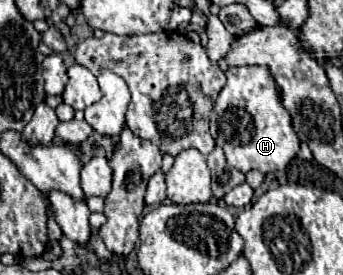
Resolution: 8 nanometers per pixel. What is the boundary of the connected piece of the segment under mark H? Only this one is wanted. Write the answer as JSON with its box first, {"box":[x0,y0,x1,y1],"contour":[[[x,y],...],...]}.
{"box":[210,67,300,173],"contour":[[[230,67],[226,87],[220,91],[210,119],[210,135],[226,153],[228,165],[242,173],[258,169],[272,173],[284,169],[298,153],[300,139],[294,131],[292,117],[282,103],[280,89],[268,67]]]}

